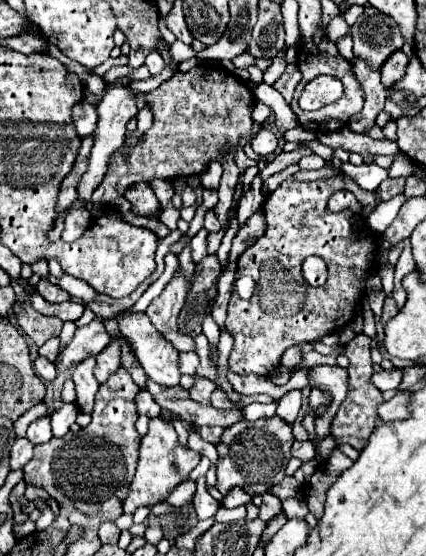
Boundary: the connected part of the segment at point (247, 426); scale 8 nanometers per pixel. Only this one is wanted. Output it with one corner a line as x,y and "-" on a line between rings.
277,415
259,421
239,421
227,427
217,441
217,489
221,493
227,493
235,487
241,487
249,495
263,495
271,491
271,487
285,477
293,441
295,439
291,435
291,425
287,425

